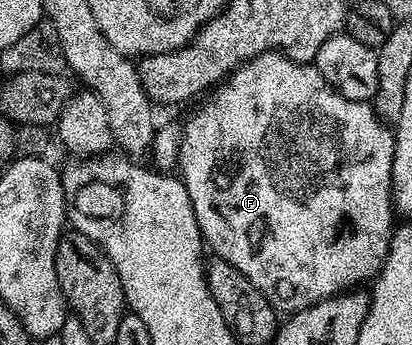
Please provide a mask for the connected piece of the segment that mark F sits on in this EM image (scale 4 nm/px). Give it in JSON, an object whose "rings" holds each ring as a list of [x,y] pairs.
{"rings":[[[277,50],[262,52],[248,63],[242,64],[202,102],[203,104],[187,118],[186,124],[181,125],[182,141],[176,168],[180,173],[182,185],[188,190],[198,228],[209,251],[211,248],[217,259],[236,266],[236,270],[240,270],[240,274],[244,274],[244,278],[248,278],[248,282],[252,282],[256,290],[265,294],[271,306],[282,314],[299,312],[321,300],[357,289],[365,280],[366,283],[373,281],[382,269],[382,263],[390,249],[390,238],[396,227],[394,191],[390,189],[394,133],[379,120],[373,107],[367,101],[349,100],[334,91],[333,86],[313,63],[301,64],[289,60],[285,52]]]}

